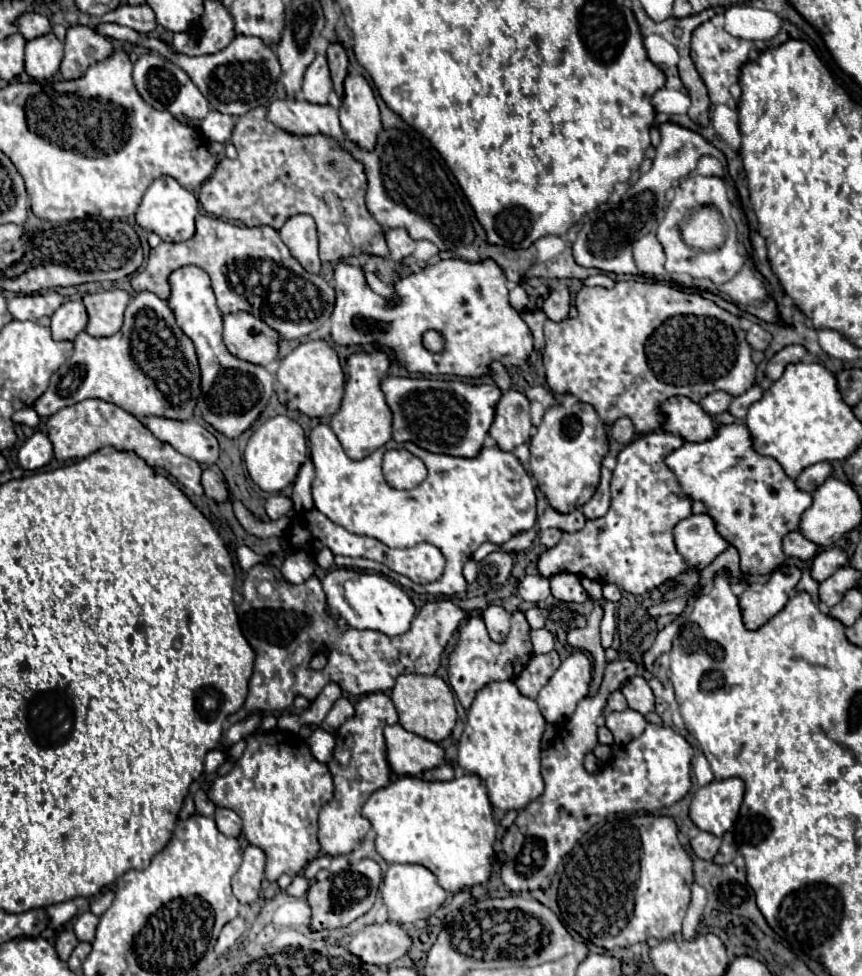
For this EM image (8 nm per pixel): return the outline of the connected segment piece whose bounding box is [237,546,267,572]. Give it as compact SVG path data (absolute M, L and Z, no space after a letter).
M239 546L237 548L237 562L239 562L239 566L241 566L241 570L249 570L249 568L253 568L253 564L259 564L259 562L267 562L267 558L263 558L263 556L259 556L259 554L255 554L251 548L247 548L247 546Z

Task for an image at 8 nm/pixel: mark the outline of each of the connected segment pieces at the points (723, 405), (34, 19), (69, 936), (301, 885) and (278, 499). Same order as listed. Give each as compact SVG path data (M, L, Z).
M711 392L709 396L705 396L705 398L699 402L699 406L701 406L705 412L709 412L711 416L725 412L725 410L729 408L729 404L731 404L731 396L729 396L727 392Z
M29 12L25 16L19 16L17 26L19 26L19 32L25 36L25 40L33 40L37 36L45 36L45 34L53 32L49 18L41 16L37 12Z
M63 930L63 932L59 932L59 936L57 936L57 940L55 940L55 950L57 950L57 956L61 958L61 960L67 960L69 956L71 956L71 952L73 952L73 948L77 946L77 938L75 938L75 934L71 932L71 930Z
M299 874L299 876L295 876L293 882L285 888L285 894L289 894L289 896L305 896L305 894L307 894L307 888L309 888L309 880L307 880L303 874Z
M277 494L265 502L265 510L271 520L279 520L281 516L287 516L293 510L293 502L291 502L291 498Z

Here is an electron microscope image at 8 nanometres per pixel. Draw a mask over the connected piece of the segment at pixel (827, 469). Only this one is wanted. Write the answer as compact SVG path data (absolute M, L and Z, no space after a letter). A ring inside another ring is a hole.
M817 462L813 466L807 466L797 478L795 484L803 492L813 492L817 486L821 486L831 476L831 464L829 462Z

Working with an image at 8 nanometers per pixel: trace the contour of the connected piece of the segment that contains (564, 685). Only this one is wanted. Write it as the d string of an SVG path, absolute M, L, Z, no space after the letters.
M581 652L569 654L537 696L539 710L549 724L565 724L579 700L587 696L591 682L591 660Z

